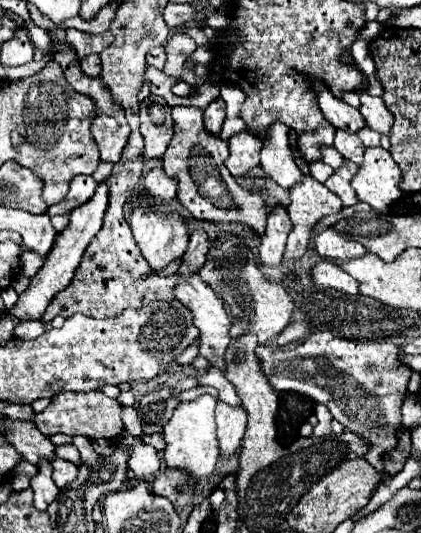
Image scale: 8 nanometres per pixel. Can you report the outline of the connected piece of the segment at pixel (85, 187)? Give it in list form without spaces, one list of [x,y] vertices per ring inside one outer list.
[[[79,176],[79,178],[75,178],[75,180],[71,182],[69,194],[67,194],[61,202],[53,204],[53,206],[47,210],[47,214],[49,214],[49,216],[69,214],[73,208],[77,208],[77,206],[89,202],[91,196],[95,194],[95,190],[97,190],[97,182],[95,182],[91,176]]]

